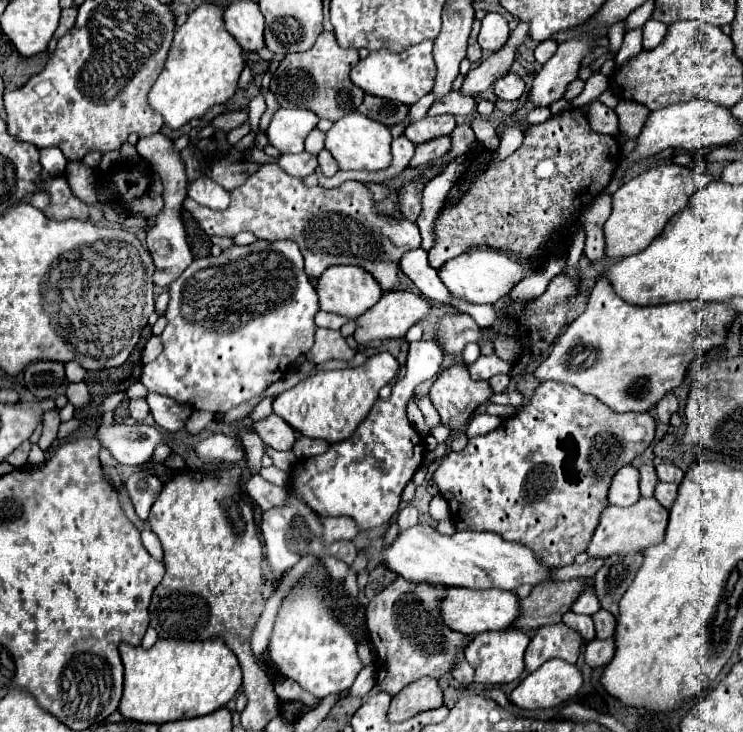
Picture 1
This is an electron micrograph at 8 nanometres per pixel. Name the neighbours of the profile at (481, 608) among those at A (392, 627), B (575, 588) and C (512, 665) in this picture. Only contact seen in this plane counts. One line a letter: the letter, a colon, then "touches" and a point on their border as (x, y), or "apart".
A: touches (443, 618)
B: touches (517, 615)
C: touches (492, 630)

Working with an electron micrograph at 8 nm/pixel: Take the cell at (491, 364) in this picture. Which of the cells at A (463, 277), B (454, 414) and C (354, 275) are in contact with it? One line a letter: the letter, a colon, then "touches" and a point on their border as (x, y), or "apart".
A: apart
B: touches (475, 379)
C: apart

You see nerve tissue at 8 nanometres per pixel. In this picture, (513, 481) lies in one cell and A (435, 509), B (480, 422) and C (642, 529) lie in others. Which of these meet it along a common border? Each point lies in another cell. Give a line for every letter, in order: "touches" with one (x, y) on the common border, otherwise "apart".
A: touches (447, 504)
B: touches (488, 432)
C: touches (596, 527)

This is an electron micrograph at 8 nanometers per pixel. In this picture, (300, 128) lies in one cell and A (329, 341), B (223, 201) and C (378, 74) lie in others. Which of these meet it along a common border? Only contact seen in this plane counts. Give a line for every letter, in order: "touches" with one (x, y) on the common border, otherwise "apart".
A: apart
B: apart
C: apart

